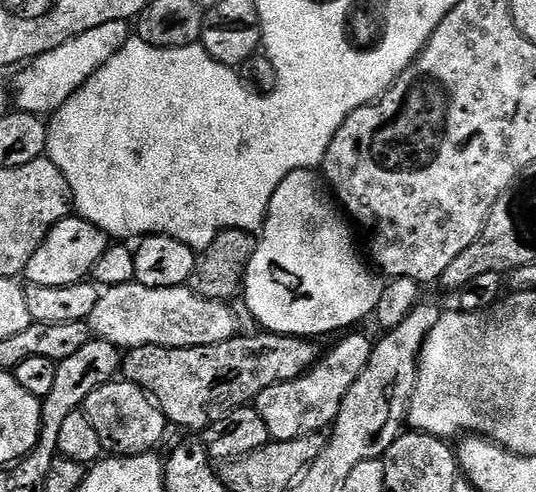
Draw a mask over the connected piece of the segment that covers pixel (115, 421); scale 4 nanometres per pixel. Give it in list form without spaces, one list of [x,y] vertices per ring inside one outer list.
[[[124,378],[99,386],[99,390],[85,399],[83,411],[91,426],[95,426],[95,434],[99,434],[102,449],[110,457],[143,456],[152,453],[153,447],[163,441],[167,423],[163,410],[149,393]]]

